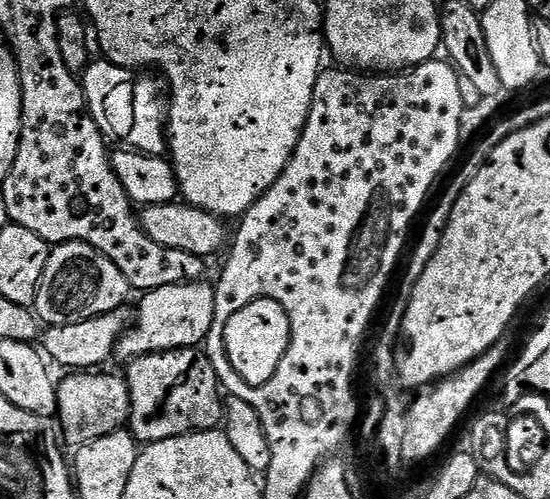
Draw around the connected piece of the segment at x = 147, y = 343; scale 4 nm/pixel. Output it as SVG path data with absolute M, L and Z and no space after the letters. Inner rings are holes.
M206 281L197 283L177 283L152 289L141 296L142 304L136 307L136 318L132 326L122 336L116 348L117 358L133 361L142 355L157 351L175 351L181 347L198 347L205 344L208 329L216 313L214 287Z

